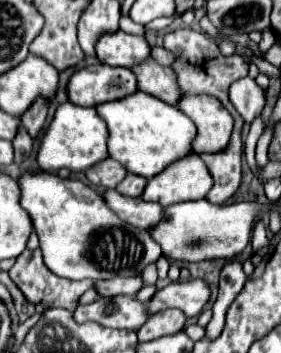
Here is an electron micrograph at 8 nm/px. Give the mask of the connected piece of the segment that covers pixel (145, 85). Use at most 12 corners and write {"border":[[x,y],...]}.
{"border":[[152,56],[130,70],[136,88],[168,104],[180,88]]}

